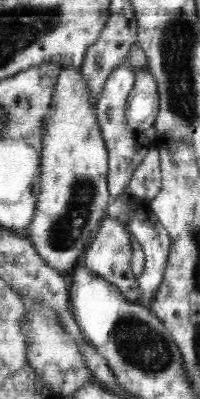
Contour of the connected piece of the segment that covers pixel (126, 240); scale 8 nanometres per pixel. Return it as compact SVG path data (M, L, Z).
M106 216L97 231L93 233L92 240L85 249L83 261L85 266L98 277L106 280L112 285L116 285L126 299L131 301L139 301L140 288L138 280L132 273L130 267L130 259L132 259L132 239L130 229L126 228L126 224L122 224L122 220L114 220L110 216Z

